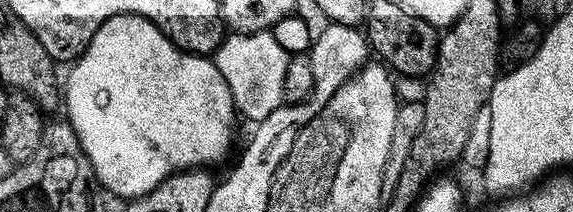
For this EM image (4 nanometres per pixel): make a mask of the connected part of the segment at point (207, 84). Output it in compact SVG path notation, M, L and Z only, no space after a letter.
M143 16L109 18L70 68L67 80L65 76L65 116L95 168L95 177L110 195L144 196L174 172L203 170L230 154L237 113L221 70L214 59L178 48L151 20Z

